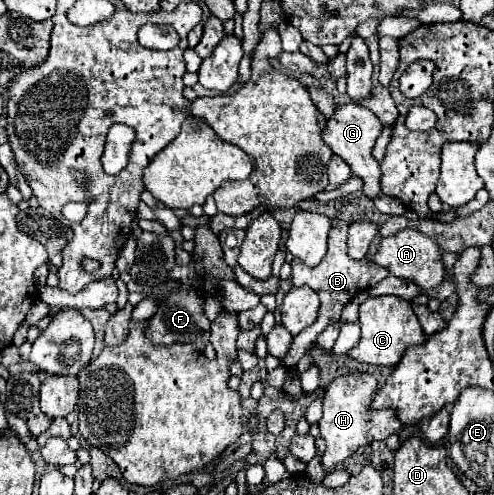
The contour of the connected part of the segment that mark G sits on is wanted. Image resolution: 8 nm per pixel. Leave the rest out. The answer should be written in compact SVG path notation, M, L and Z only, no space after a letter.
M345 104L345 106L337 106L335 114L327 122L327 128L323 130L325 144L349 164L353 176L363 180L363 194L371 200L375 200L381 194L381 168L379 162L373 158L373 146L381 136L381 128L383 124L379 122L379 118L371 116L367 108L359 104Z

